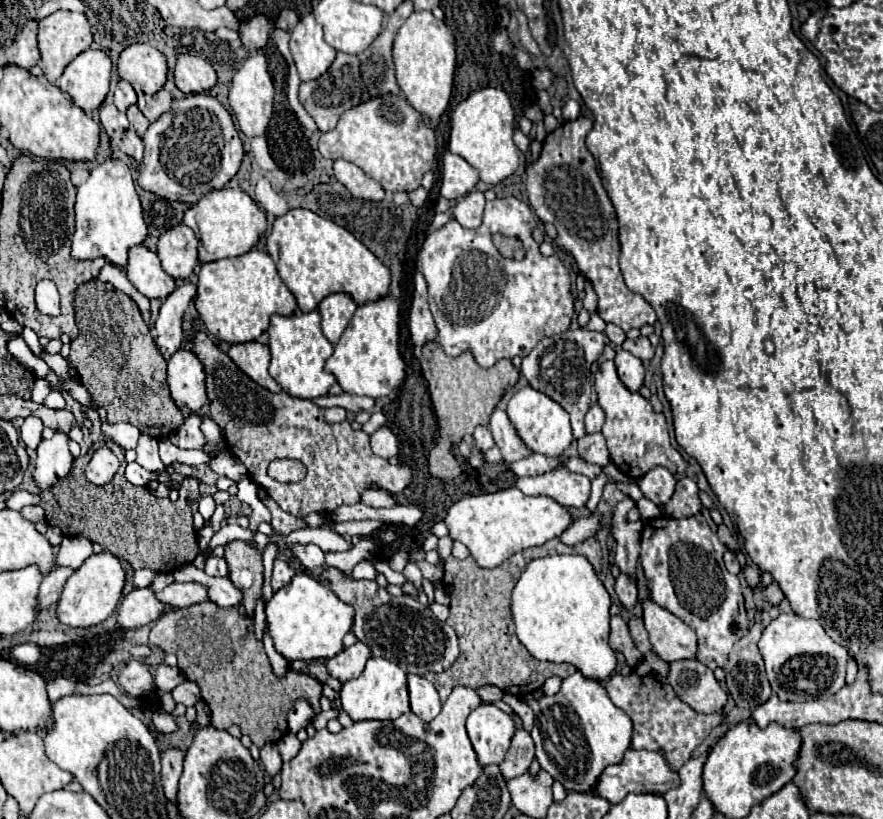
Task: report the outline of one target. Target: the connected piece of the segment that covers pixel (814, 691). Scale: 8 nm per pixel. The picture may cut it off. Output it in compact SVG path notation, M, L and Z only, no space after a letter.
M793 612L779 614L765 626L759 640L759 652L767 662L767 678L773 692L783 702L805 702L827 698L845 686L845 666L849 654L833 642L817 620L805 620Z

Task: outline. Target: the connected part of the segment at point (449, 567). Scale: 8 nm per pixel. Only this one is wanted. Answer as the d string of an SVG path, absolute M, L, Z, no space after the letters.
M553 538L541 546L533 546L533 548L513 554L509 560L505 560L497 568L481 568L481 566L477 566L477 562L471 556L465 560L457 560L453 556L449 556L445 560L443 590L451 598L451 604L449 604L451 614L447 618L447 624L451 624L457 632L461 656L453 662L453 666L447 672L443 672L443 674L429 672L427 674L427 680L435 684L439 696L441 696L441 702L447 700L451 688L455 688L455 686L479 688L485 684L493 684L493 686L501 688L503 692L523 698L523 696L539 690L547 678L551 678L551 676L565 678L577 670L573 664L541 662L541 660L533 658L515 636L515 624L513 624L511 610L509 610L513 584L517 584L517 576L521 574L521 568L525 568L525 564L529 560L535 560L541 556L551 556L551 554L561 554L561 552L583 554L593 564L593 568L597 572L601 572L601 546L595 538L587 538L575 546L565 546L559 538Z

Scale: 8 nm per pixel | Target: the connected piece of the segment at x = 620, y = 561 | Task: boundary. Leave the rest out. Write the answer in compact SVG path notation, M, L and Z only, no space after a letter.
M633 500L617 502L613 516L611 516L611 536L617 542L615 564L619 566L621 574L635 580L635 564L639 558L639 538L643 522L629 522L627 512L635 506Z

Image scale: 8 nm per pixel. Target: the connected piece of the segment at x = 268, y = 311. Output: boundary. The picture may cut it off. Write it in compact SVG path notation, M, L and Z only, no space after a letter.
M251 250L237 258L225 258L201 264L195 308L207 330L221 342L243 344L257 340L267 330L273 314L291 316L297 312L297 300L281 280L271 256Z

